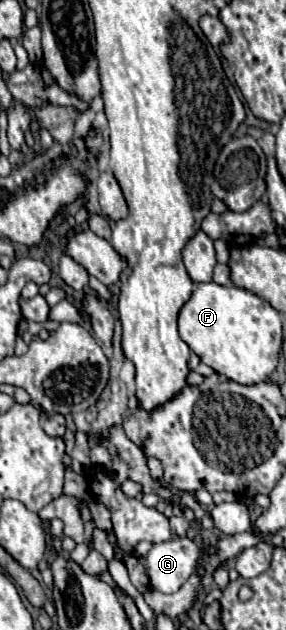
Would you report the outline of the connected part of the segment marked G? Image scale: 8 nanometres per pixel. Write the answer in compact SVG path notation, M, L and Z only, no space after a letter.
M173 537L165 543L155 543L145 559L149 585L161 593L177 593L197 565L199 547L189 537Z

